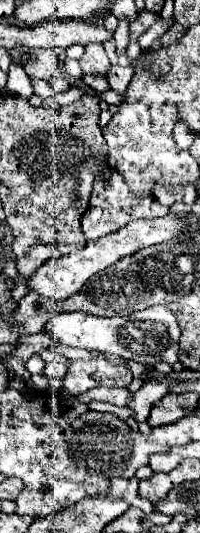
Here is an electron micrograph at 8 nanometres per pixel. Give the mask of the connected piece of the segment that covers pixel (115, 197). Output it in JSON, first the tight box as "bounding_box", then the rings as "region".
{"bounding_box":[81,166,169,240],"region":[[[107,166],[103,170],[103,178],[95,182],[91,202],[89,202],[89,210],[81,218],[81,232],[85,234],[87,240],[95,240],[95,238],[101,238],[109,232],[119,230],[129,220],[149,220],[149,218],[161,218],[161,216],[167,216],[167,214],[169,214],[169,208],[159,204],[153,196],[137,198],[135,194],[131,194],[127,190],[127,184],[121,178],[121,174],[117,170],[113,170],[111,166]]]}

